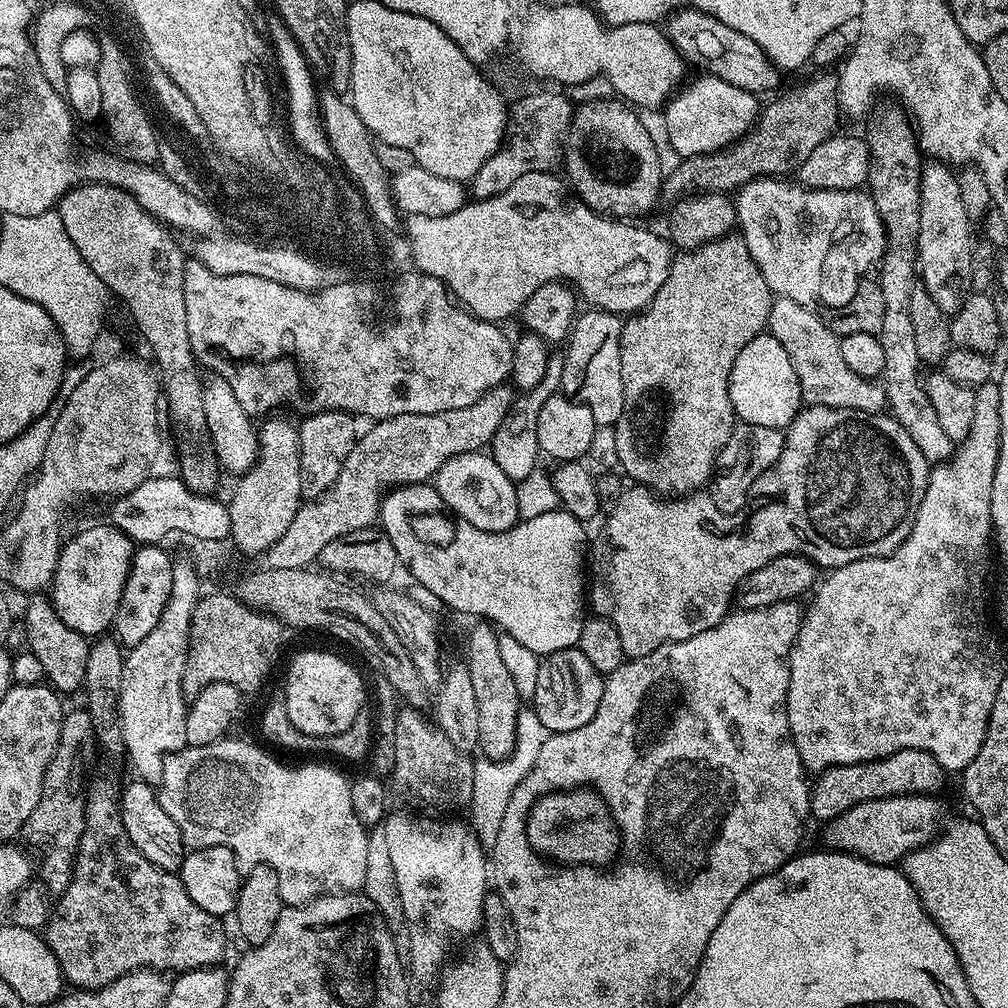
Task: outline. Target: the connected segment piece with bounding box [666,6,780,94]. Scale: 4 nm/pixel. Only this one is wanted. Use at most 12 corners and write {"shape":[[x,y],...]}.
{"shape":[[673,11],[668,40],[689,65],[747,92],[779,86],[753,35],[715,14]]}

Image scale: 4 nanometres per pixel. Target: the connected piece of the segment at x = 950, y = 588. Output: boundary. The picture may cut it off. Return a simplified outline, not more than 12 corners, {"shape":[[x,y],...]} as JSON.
{"shape":[[1000,386],[788,655],[805,773],[978,754]]}

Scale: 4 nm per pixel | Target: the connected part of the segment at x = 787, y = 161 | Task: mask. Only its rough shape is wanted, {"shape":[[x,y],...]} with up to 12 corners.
{"shape":[[832,74],[780,96],[723,152],[689,156],[662,200],[784,178],[837,131]]}

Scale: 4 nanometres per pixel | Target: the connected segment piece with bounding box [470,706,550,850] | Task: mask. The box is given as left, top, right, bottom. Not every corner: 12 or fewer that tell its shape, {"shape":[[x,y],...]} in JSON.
{"shape":[[521,707],[504,760],[475,761],[470,827],[485,849],[549,735]]}

